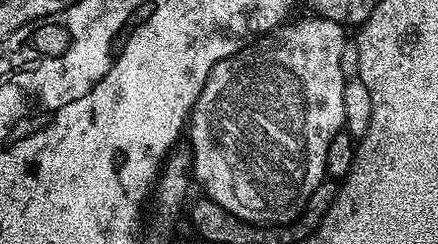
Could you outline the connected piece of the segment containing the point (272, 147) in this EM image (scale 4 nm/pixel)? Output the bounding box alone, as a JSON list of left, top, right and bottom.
[188,17,348,225]

